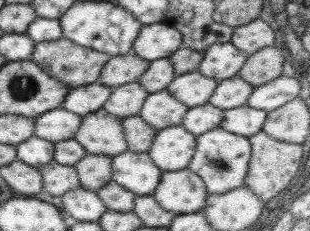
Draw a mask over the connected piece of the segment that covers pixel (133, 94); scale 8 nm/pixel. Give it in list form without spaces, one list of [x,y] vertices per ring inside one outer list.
[[[137,82],[126,83],[126,85],[113,88],[103,108],[119,118],[139,115],[148,95],[148,91],[145,91],[144,87]]]

